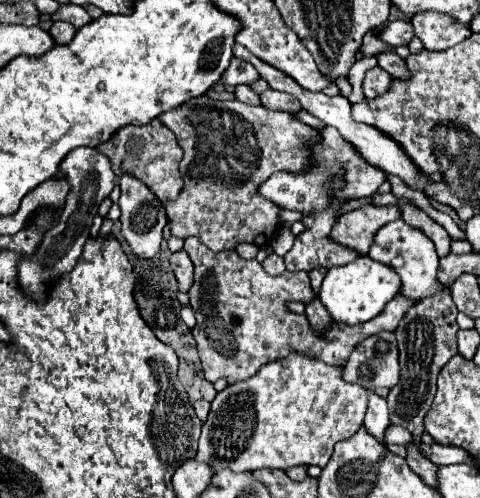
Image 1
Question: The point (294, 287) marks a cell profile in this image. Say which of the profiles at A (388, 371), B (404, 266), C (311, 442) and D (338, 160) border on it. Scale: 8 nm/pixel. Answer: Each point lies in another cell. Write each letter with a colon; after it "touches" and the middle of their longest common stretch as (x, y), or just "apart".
A: touches (364, 339)
B: touches (407, 296)
C: touches (286, 357)
D: touches (297, 271)

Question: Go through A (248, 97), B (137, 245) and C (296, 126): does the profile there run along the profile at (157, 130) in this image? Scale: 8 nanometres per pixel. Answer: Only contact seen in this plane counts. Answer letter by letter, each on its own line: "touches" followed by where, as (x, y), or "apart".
A: apart
B: touches (143, 183)
C: touches (180, 161)

